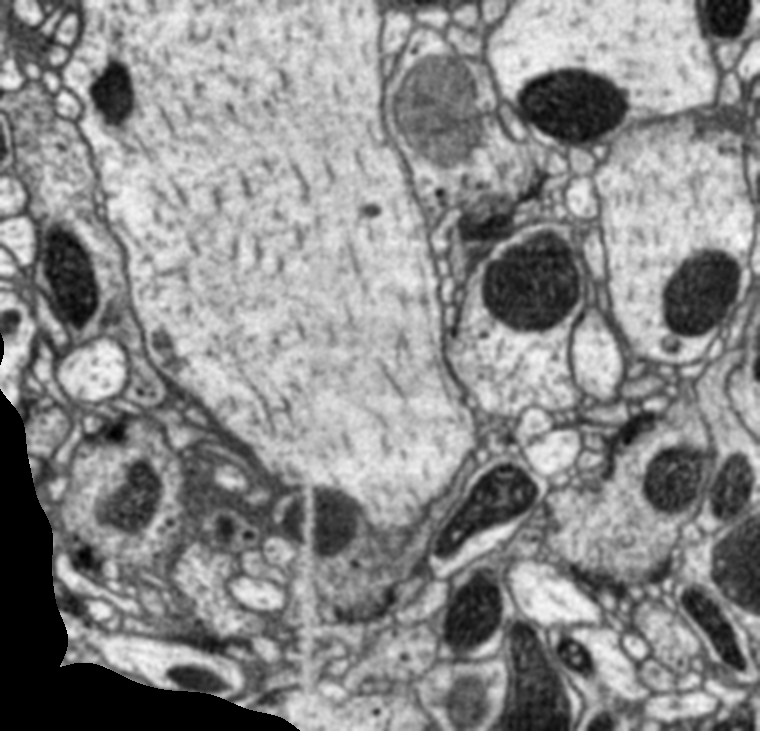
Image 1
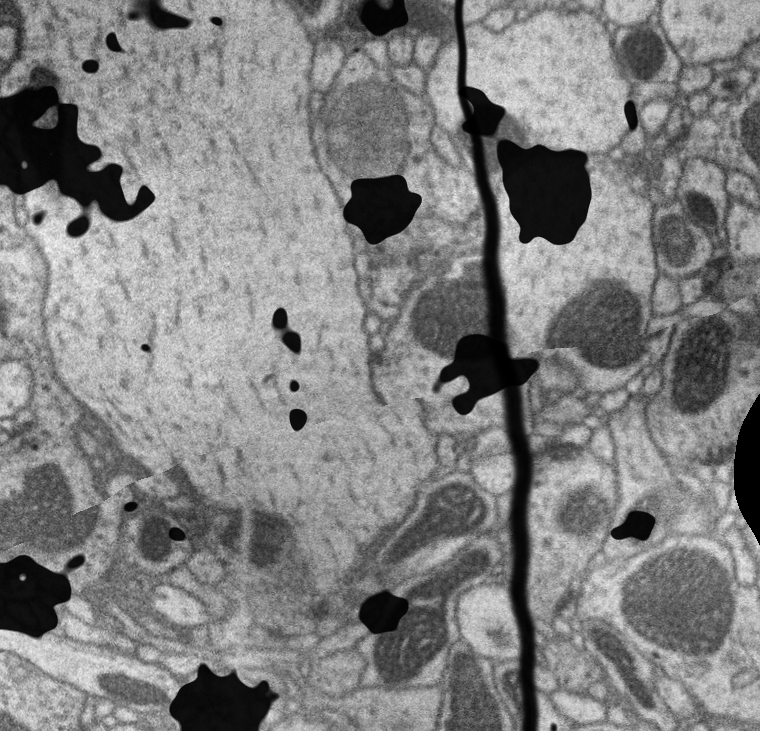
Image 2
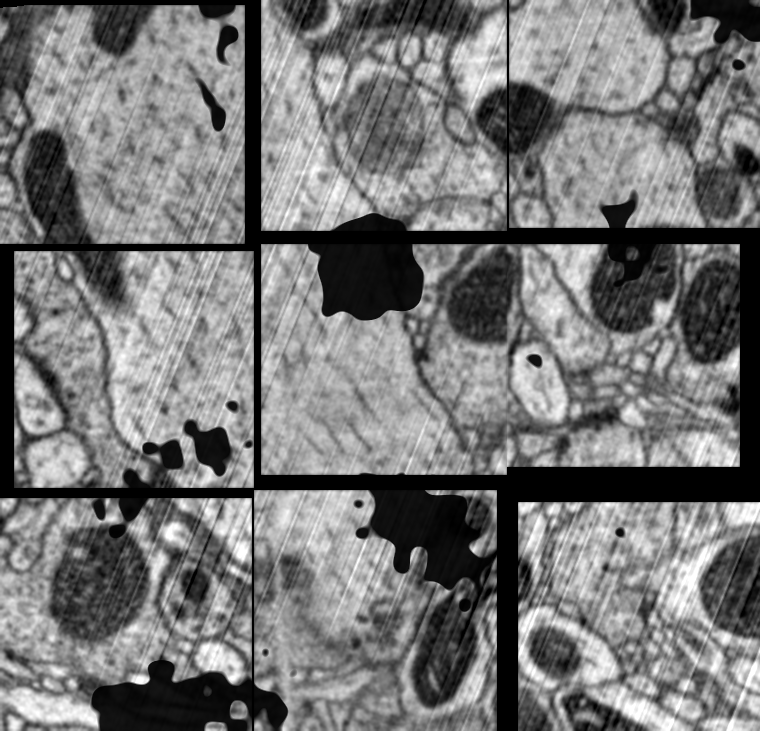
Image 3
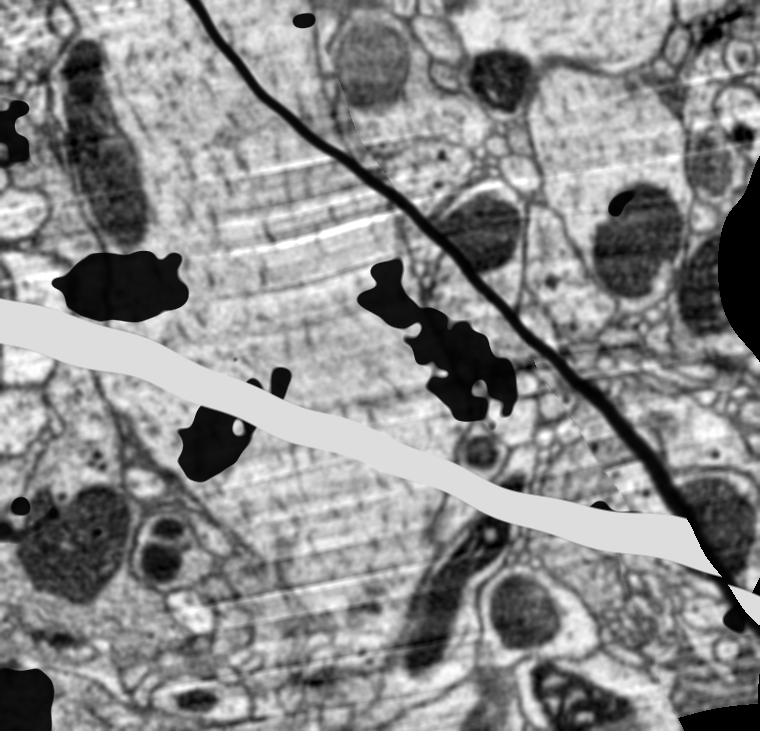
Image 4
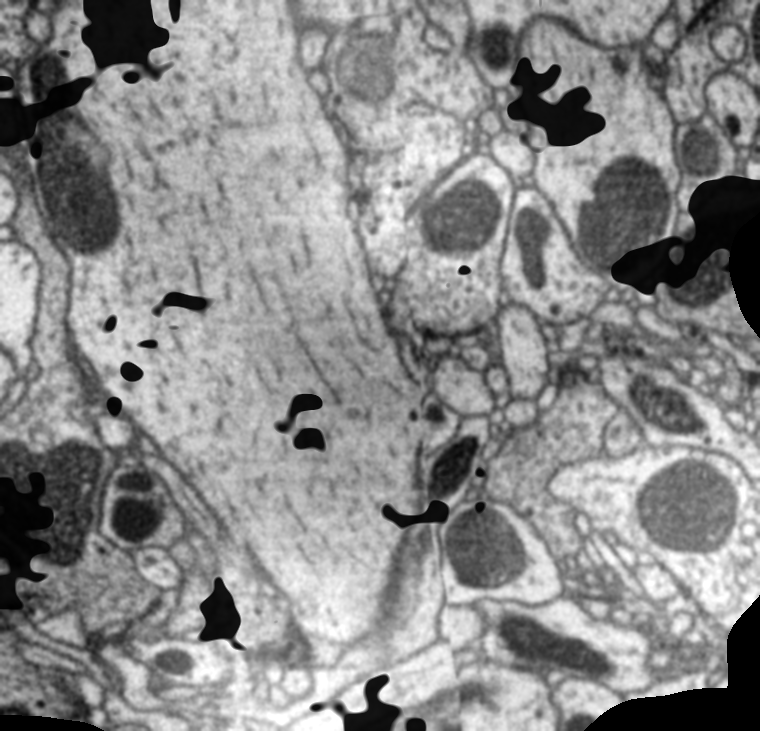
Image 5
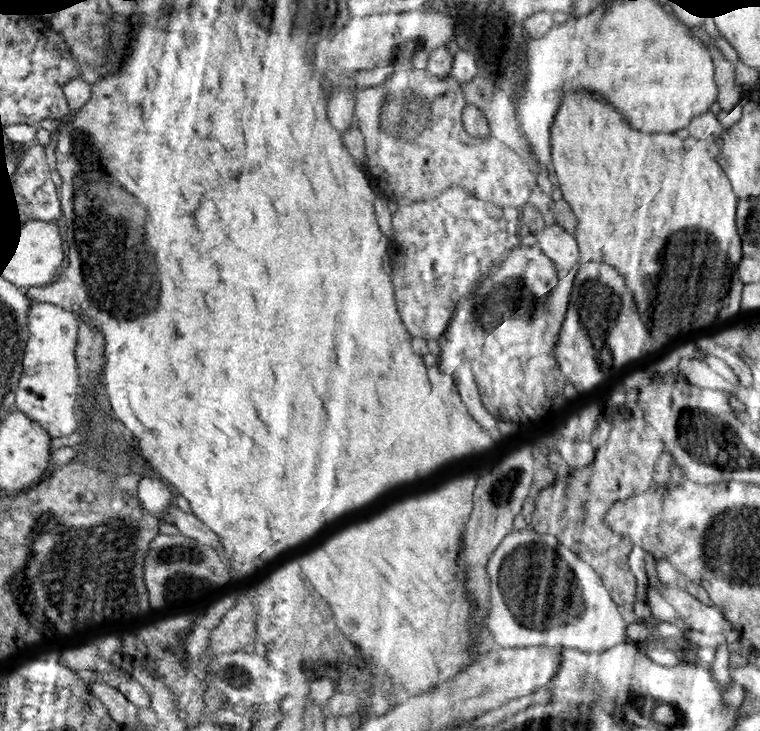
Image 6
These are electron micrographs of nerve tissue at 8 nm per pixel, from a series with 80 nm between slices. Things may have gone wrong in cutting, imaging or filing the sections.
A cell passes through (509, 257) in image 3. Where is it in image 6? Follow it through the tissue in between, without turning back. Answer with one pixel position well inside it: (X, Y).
(510, 336)

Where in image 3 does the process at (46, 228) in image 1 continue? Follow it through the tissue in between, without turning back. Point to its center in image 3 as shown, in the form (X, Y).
(91, 600)

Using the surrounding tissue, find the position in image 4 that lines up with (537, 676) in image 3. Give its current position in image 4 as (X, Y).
(505, 641)

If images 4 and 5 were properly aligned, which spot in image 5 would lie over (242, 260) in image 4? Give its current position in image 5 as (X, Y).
(208, 248)

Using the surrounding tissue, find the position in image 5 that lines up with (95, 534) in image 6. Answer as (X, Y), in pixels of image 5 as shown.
(48, 463)

